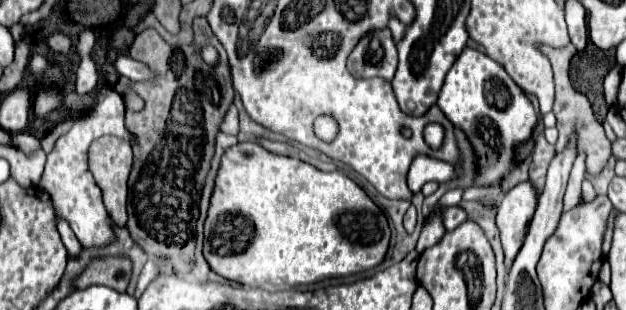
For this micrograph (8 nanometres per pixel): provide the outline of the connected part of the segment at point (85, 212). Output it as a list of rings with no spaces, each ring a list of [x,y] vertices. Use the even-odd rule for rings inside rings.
[[[109,90],[105,100],[101,104],[97,104],[87,116],[83,116],[81,120],[77,120],[71,130],[61,136],[53,148],[53,152],[47,154],[47,164],[45,164],[45,172],[41,176],[39,188],[43,188],[55,206],[57,216],[63,216],[75,236],[79,238],[79,242],[89,248],[89,246],[103,246],[109,244],[115,236],[113,236],[113,224],[105,212],[103,200],[101,200],[101,190],[95,184],[89,166],[87,166],[87,150],[89,144],[105,134],[113,134],[119,136],[123,140],[133,140],[133,136],[127,132],[125,128],[125,110],[123,110],[123,100],[115,90]]]

